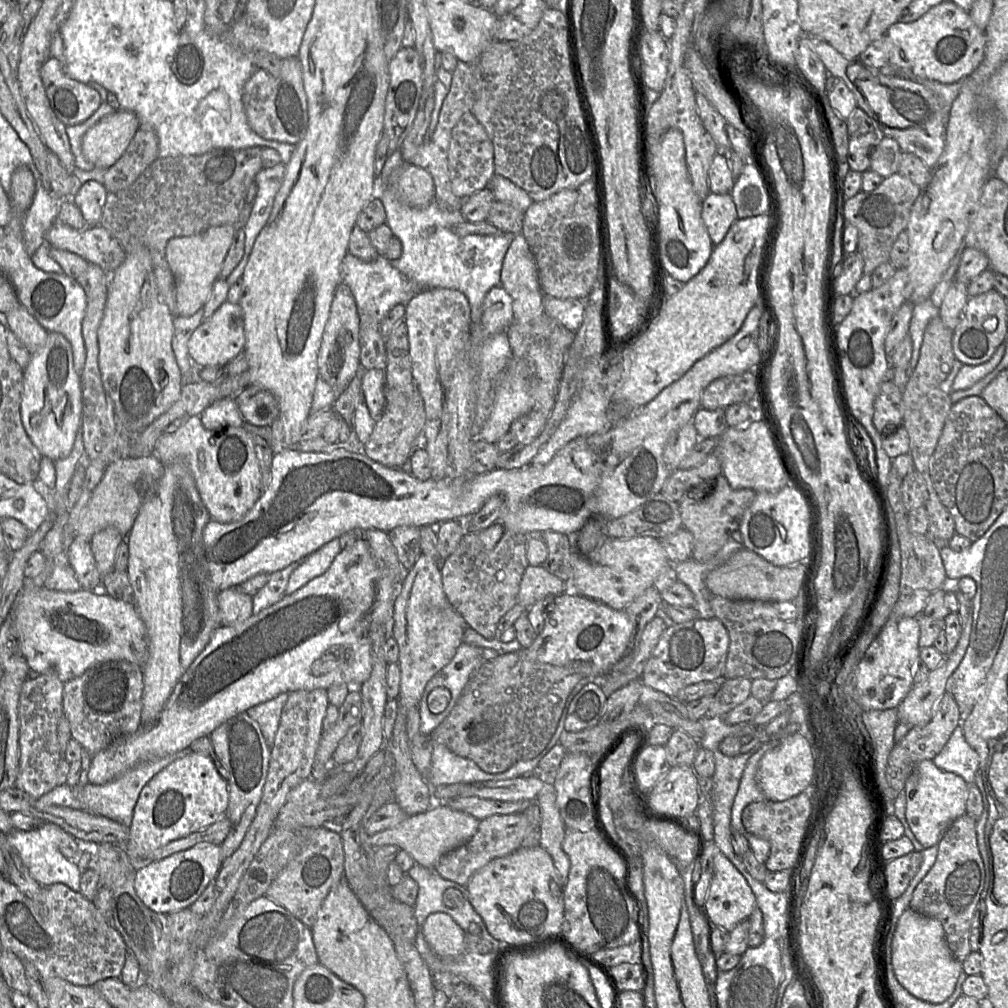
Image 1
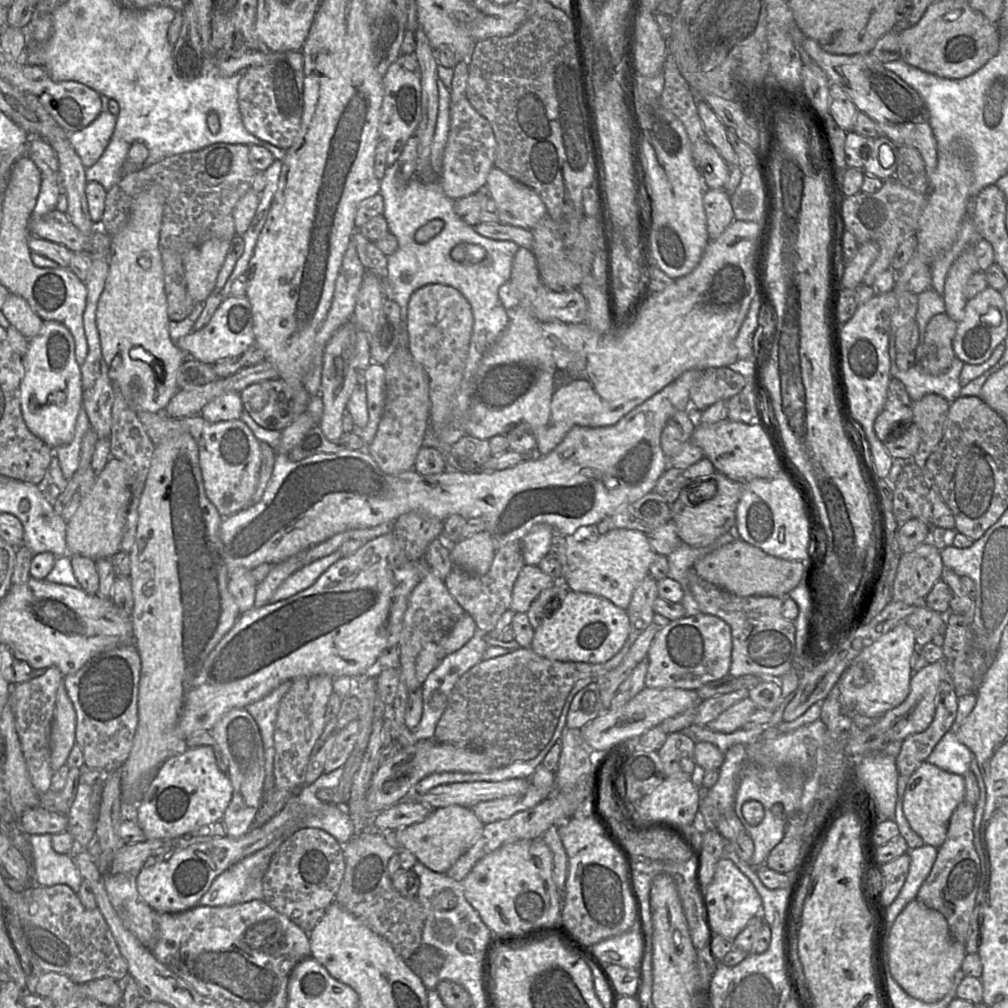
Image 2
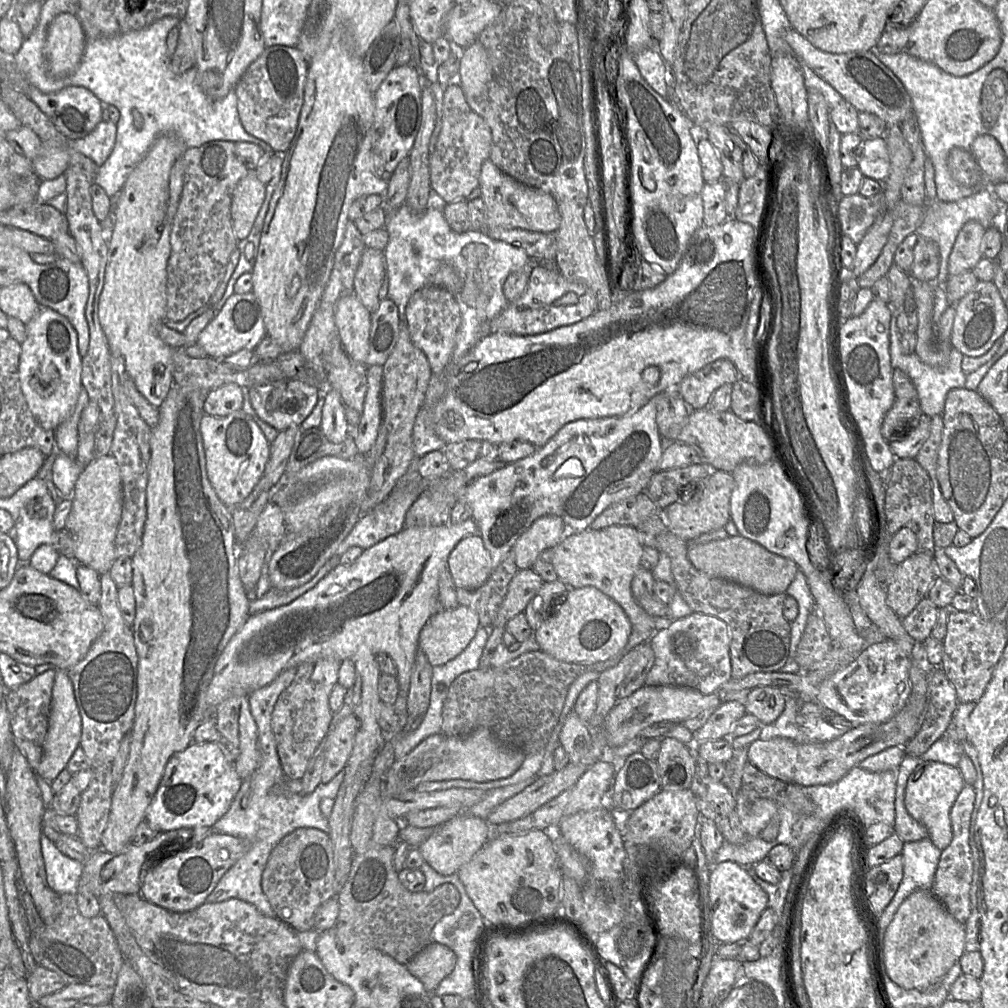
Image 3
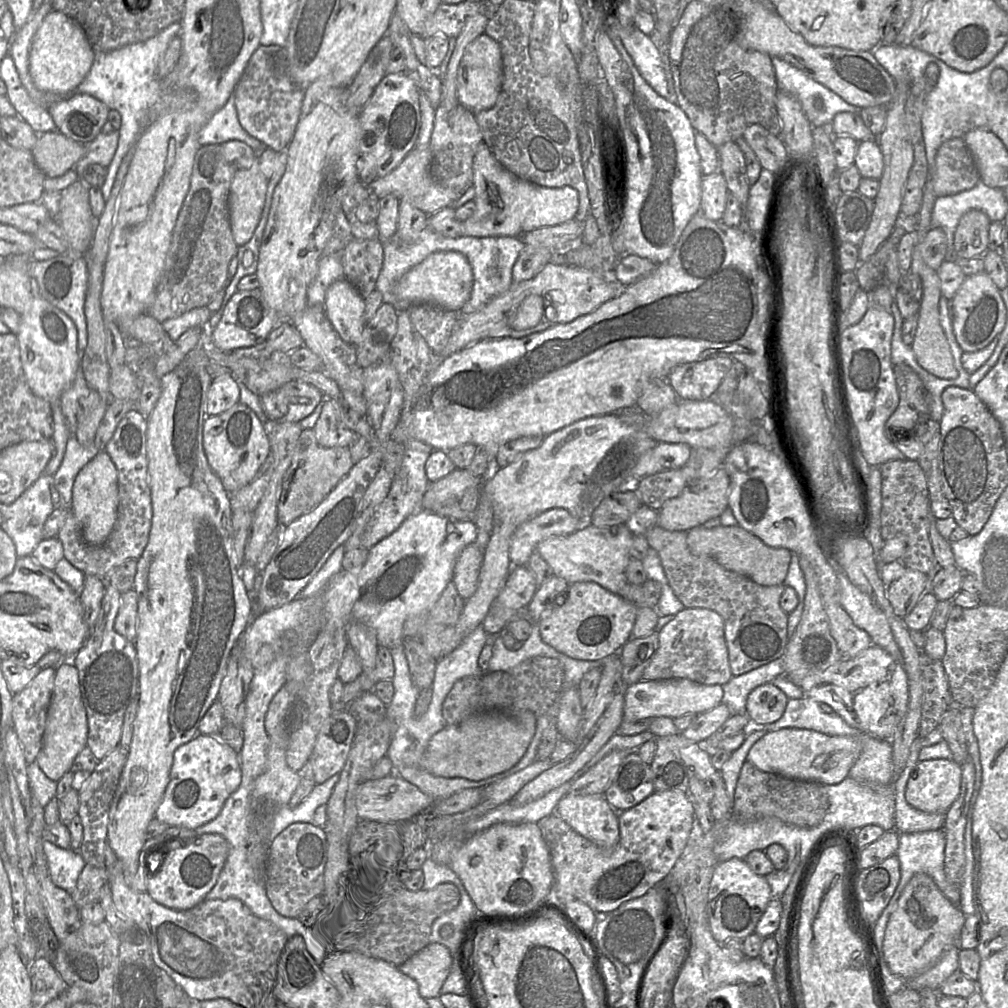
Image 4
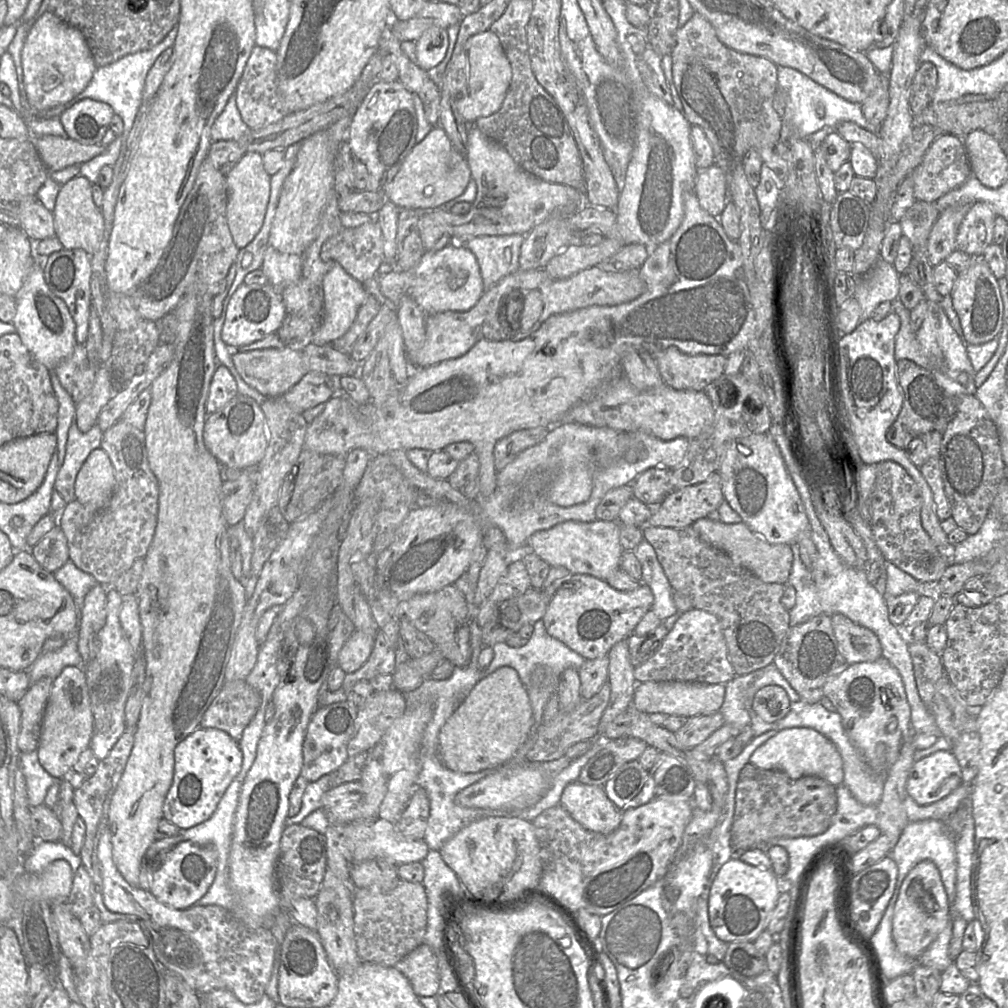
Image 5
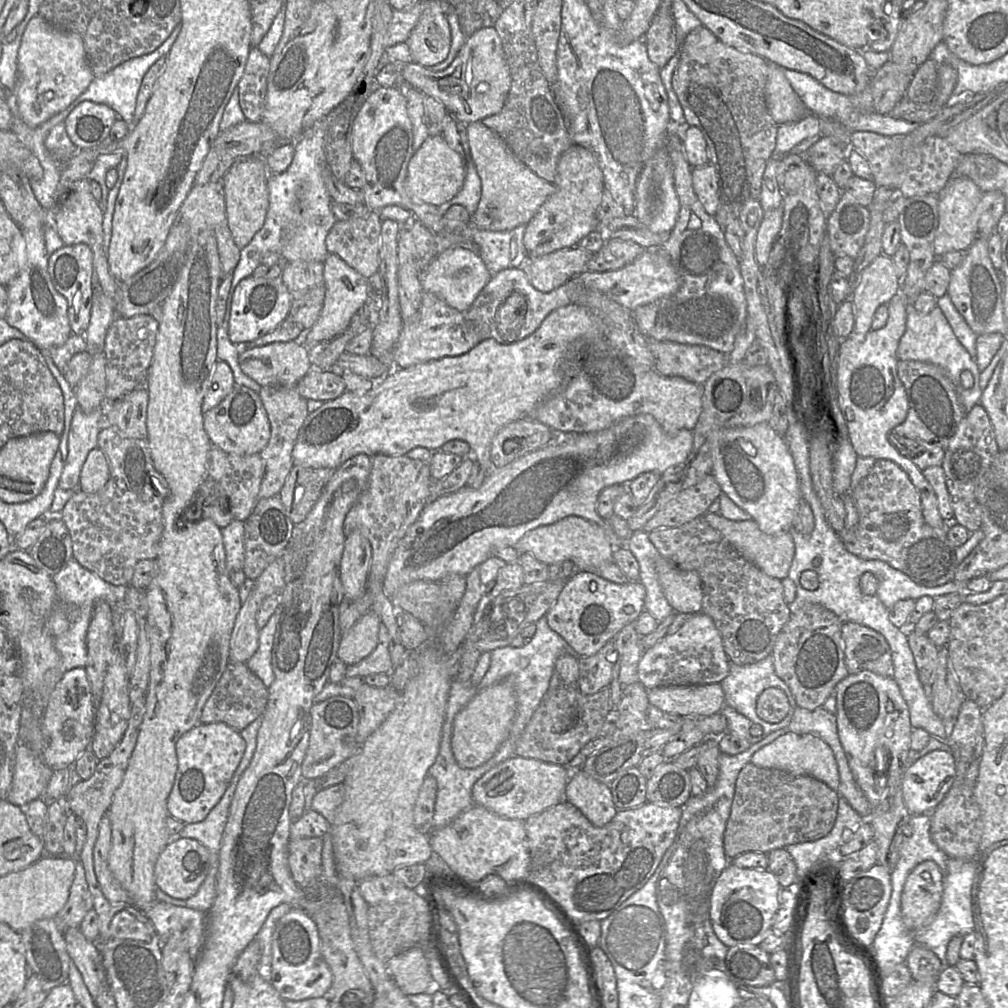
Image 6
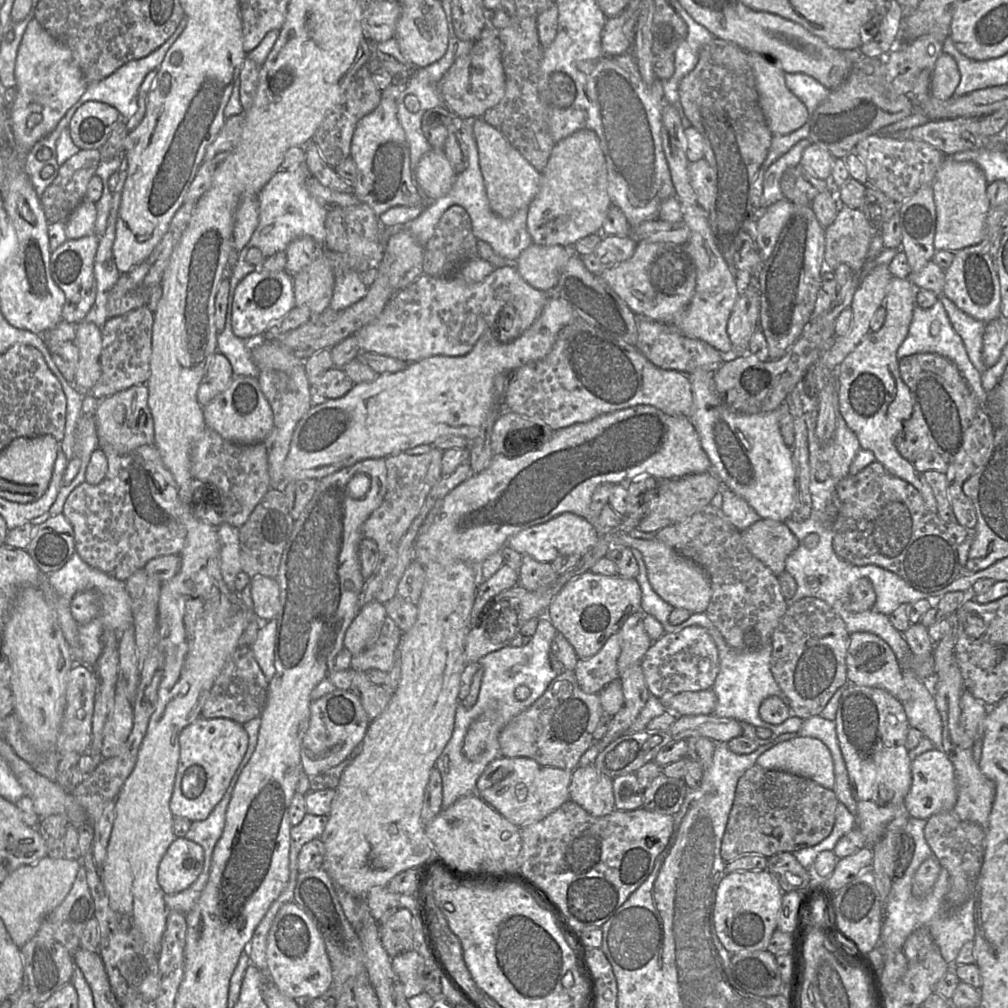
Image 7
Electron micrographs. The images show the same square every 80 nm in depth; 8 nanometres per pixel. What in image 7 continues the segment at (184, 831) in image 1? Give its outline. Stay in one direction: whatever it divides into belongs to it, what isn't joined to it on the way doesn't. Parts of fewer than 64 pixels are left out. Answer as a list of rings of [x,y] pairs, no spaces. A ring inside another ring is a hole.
[[[197,718],[179,734],[180,756],[170,809],[175,817],[205,820],[223,798],[248,748],[243,725],[227,718]]]

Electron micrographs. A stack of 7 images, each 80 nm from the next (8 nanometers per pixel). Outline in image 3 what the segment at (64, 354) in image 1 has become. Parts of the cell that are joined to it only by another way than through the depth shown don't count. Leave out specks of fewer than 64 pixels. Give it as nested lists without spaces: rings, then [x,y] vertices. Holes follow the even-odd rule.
[[[46,307],[39,308],[25,329],[27,337],[21,344],[19,363],[21,390],[37,422],[46,430],[56,430],[70,416],[82,388],[82,358],[78,352],[77,332],[66,317]]]

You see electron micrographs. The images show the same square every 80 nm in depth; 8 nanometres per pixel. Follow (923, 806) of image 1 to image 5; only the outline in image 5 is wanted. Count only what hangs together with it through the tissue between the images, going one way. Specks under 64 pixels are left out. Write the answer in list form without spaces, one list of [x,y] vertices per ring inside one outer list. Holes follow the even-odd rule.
[[[939,750],[915,761],[907,782],[906,793],[918,805],[938,802],[962,784],[962,772],[953,752]]]

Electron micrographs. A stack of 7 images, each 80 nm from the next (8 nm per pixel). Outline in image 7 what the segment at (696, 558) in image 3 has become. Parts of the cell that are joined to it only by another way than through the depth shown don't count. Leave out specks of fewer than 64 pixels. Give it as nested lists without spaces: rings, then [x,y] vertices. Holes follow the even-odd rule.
[[[760,519],[741,532],[749,552],[778,577],[785,571],[785,561],[798,547],[797,537],[785,522]]]

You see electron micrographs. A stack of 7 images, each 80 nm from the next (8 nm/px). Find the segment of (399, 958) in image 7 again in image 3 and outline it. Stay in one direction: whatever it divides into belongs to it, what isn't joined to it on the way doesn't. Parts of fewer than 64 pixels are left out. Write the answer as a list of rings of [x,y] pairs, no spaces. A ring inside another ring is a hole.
[[[431,942],[405,966],[429,994],[434,994],[440,982],[453,971],[455,963],[456,956],[450,948]]]

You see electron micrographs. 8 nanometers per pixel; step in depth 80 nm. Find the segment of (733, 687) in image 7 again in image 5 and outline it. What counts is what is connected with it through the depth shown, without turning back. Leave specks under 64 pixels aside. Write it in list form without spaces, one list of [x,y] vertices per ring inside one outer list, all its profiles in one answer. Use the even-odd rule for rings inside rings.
[[[772,663],[762,668],[763,673],[753,683],[749,685],[745,691],[745,707],[750,715],[750,727],[755,727],[756,723],[763,724],[763,720],[753,711],[752,703],[755,694],[763,687],[768,685],[778,685],[782,687],[789,699],[790,703],[801,700],[799,694],[791,687],[789,682],[780,673],[776,666]]]

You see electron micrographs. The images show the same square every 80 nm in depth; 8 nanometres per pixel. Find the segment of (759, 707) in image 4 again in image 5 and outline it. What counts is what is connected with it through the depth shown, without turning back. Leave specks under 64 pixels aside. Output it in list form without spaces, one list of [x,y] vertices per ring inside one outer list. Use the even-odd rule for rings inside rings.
[[[768,685],[755,694],[752,709],[764,722],[774,723],[785,717],[790,704],[790,699],[782,687]]]

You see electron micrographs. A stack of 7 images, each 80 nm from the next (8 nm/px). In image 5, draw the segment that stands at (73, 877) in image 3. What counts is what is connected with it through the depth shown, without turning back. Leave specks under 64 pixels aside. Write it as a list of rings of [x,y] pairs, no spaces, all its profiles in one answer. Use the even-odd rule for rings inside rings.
[[[61,841],[37,842],[30,853],[22,861],[22,870],[31,873],[42,872],[50,863],[55,860],[64,859],[69,862],[74,872],[82,866],[80,855],[75,854],[69,846]]]

